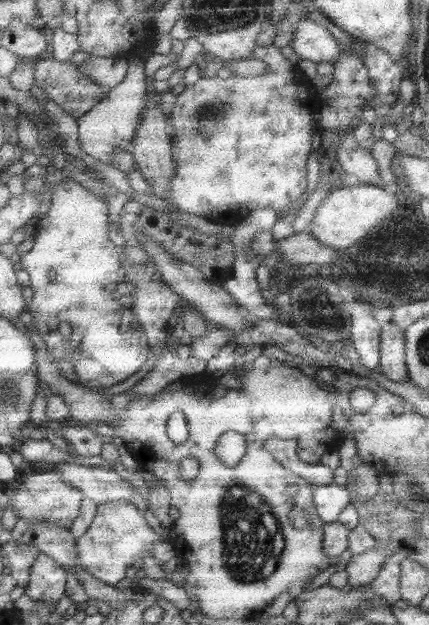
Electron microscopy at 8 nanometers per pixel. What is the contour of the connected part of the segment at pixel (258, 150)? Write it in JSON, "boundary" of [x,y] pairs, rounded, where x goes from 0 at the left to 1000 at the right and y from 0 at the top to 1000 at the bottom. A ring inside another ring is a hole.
{"boundary":[[[641,74],[597,75],[585,91],[625,104],[622,117],[611,117],[606,123],[559,123],[545,118],[529,125],[469,123],[452,136],[434,138],[415,152],[401,181],[389,186],[408,248],[408,277],[394,290],[394,309],[385,318],[413,328],[417,338],[517,355],[552,357],[601,333],[639,333],[648,344],[660,344],[671,336],[671,326],[695,318],[716,302],[716,254],[732,242],[725,234],[727,216],[751,211],[739,197],[744,181],[737,181],[732,171],[718,171],[718,162],[727,162],[725,141],[702,115],[690,117],[692,104],[678,102]]]}

